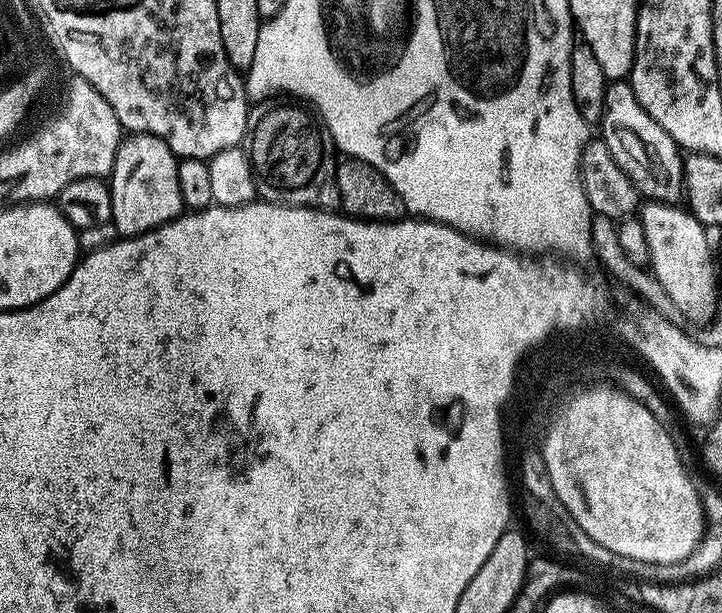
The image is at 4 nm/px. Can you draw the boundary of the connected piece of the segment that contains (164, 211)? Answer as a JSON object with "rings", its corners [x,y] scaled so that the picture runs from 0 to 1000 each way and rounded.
{"rings":[[[201,215],[177,219],[163,238],[152,289],[155,308],[155,370],[168,387],[195,385],[234,365],[256,344],[247,310],[247,256],[224,225]]]}

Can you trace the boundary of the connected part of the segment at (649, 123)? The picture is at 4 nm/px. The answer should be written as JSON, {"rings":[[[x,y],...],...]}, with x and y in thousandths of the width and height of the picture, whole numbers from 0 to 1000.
{"rings":[[[868,129],[843,135],[828,214],[839,232],[839,245],[845,245],[845,258],[856,264],[888,321],[935,333],[947,320],[945,243],[934,232],[934,225],[928,225],[928,219],[922,219],[922,212],[917,212],[917,206],[911,206],[911,199],[906,199],[906,192],[900,192],[900,186],[895,186],[895,179],[889,179]]]}

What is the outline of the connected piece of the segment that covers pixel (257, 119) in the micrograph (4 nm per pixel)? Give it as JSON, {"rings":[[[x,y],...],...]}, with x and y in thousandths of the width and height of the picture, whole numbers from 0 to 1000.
{"rings":[[[373,160],[350,168],[343,178],[341,246],[343,261],[349,266],[355,316],[361,328],[398,333],[400,339],[445,343],[460,343],[470,334],[471,318],[465,302],[468,254],[463,246],[454,209],[431,175],[399,160]]]}

